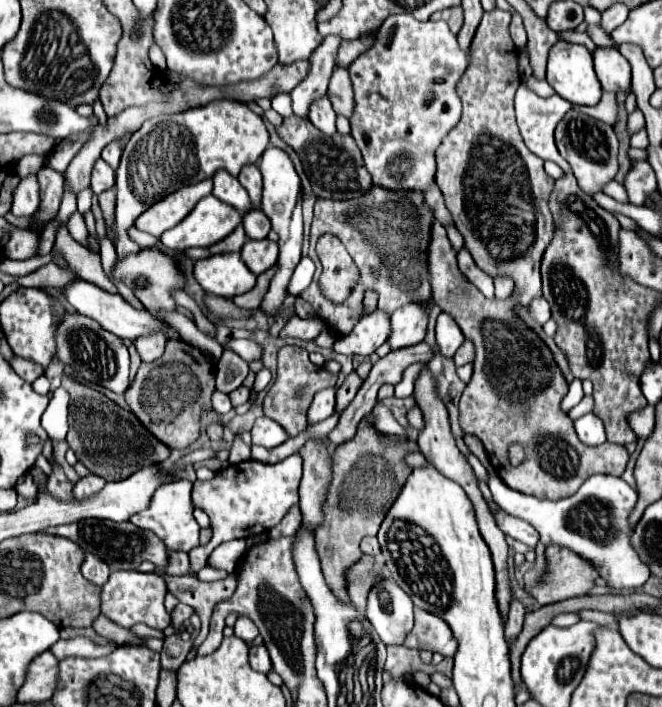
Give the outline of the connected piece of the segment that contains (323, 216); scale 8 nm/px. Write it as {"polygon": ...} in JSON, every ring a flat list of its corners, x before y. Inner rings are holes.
{"polygon":[[372,187,362,197,348,201,318,199,314,207,308,251,310,259,316,263,316,273,312,283,308,285,308,289,300,293,300,297,306,299,306,303,314,307,316,317,320,317,338,335,348,335,354,323,366,315,362,307,362,297,366,289,378,291,378,309,386,313,394,313,398,307,404,307,406,303,418,303,426,309,432,309,434,301,430,295,428,247,434,221,434,211,426,203,422,191,390,191,384,187],[322,233,332,233,338,239,354,239,354,243,348,243,348,251,354,255,354,263,360,265,362,283,354,287,352,299,346,299,342,305,332,305,328,299,324,299,324,295,318,289,320,261,314,247],[372,271,378,271,378,275,374,275]]}

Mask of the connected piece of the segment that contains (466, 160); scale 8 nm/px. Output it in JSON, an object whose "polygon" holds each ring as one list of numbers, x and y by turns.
{"polygon":[[494,9,494,11,484,13,484,17,482,17,482,21,480,21,480,25,478,25,478,31,476,31,474,41,472,41,472,63,470,63,470,67,466,69,466,73,462,75,462,79,458,81,458,87,456,87,458,97,462,99,462,107,464,107,464,109,462,109,462,117,460,117,458,125,446,135,446,139,440,143,440,147,438,147,438,151,436,151,436,163,438,163,438,169,436,169,436,183,438,183,438,187,440,187,442,193,444,193,446,207,448,207,448,211,452,213,454,225,456,225,456,229,462,233,464,245,466,245,466,249,470,251,470,255,474,257,476,265,478,265,484,273,488,273,490,277,494,277,494,275,508,275,508,277,512,277,512,279,514,279,514,287,516,287,516,289,520,291,520,295,522,295,522,305,528,307,528,303,530,303,534,297,540,297,540,295,542,295,542,281,540,281,540,271,538,271,538,267,540,267,540,261,542,261,542,255,544,255,546,247,550,245,550,239,554,237,554,217,552,217,552,211,550,211,550,207,548,207,550,191,554,189,554,179,546,175,546,171,544,171,544,167,542,167,544,161,542,161,538,155,534,155,534,153,524,145,524,139,522,139,522,135,520,135,520,131,518,131,518,125,516,125,516,119,514,119,514,95,516,95,516,89,520,87,520,71,518,71,518,49,516,49,516,45,514,45,514,41,512,41,512,37,510,37,510,31,508,31,510,19,512,19,510,13,500,11,500,9]]}

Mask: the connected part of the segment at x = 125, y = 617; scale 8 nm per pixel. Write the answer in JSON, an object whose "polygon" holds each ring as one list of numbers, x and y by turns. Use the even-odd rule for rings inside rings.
{"polygon":[[116,571,102,587,102,613,122,627,146,623,148,627,164,631,170,625,170,615,164,609,166,583,160,575,138,573,138,571]]}

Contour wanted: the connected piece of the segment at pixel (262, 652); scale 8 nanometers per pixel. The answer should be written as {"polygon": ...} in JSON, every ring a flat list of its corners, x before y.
{"polygon":[[264,645,250,647,250,667,260,673,268,673,272,669,272,663,270,663,270,657,268,657,268,651]]}

